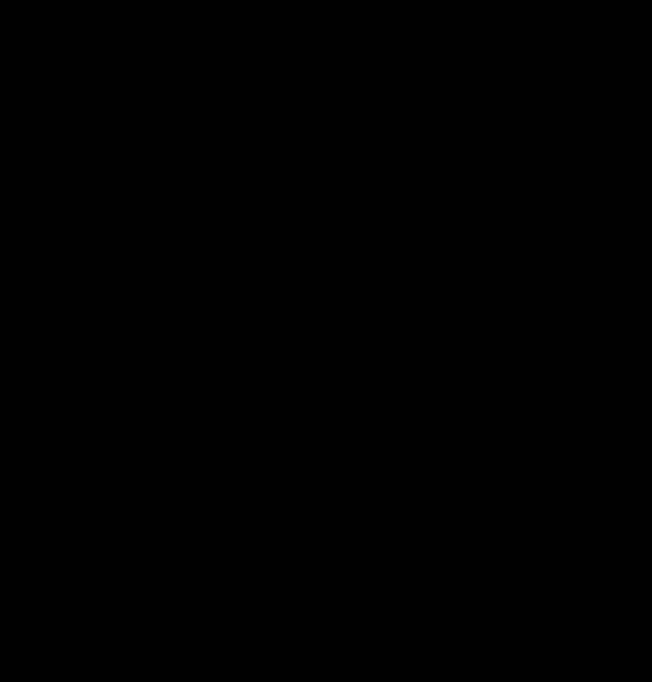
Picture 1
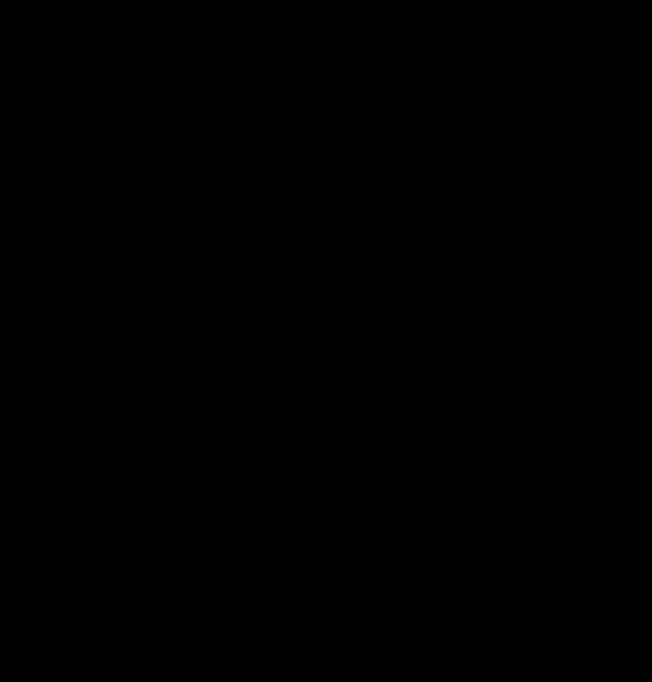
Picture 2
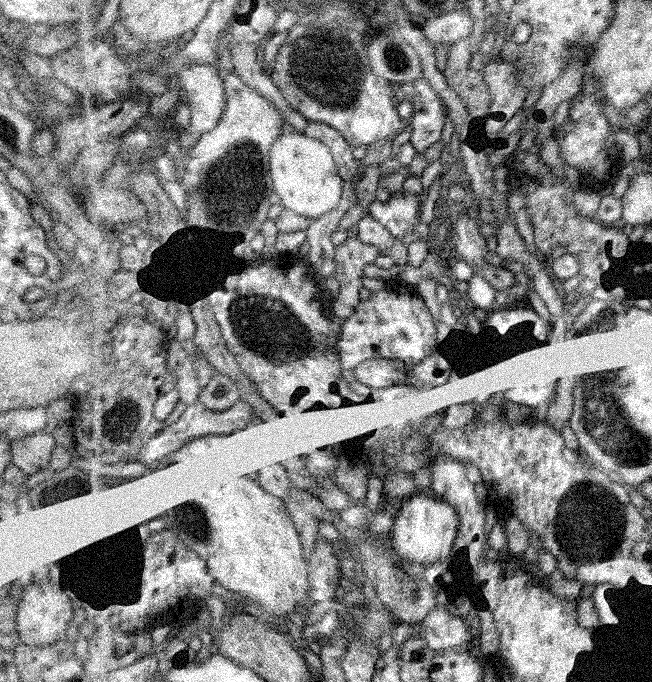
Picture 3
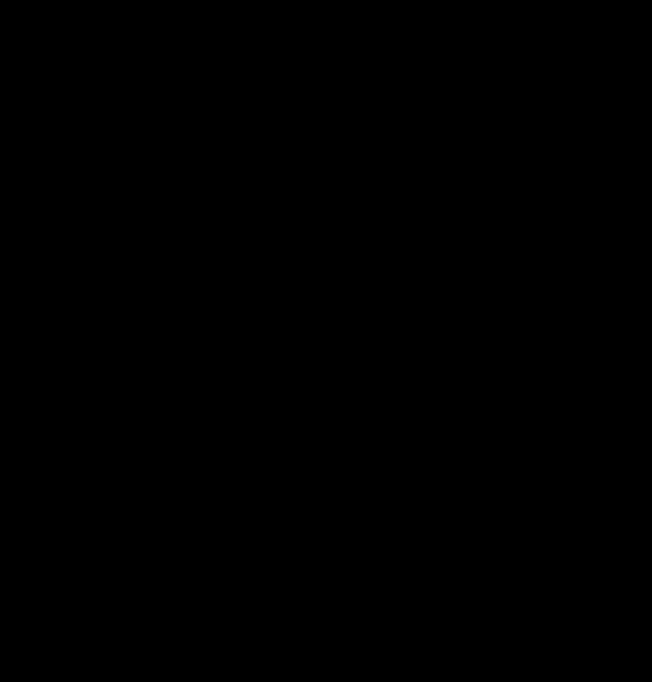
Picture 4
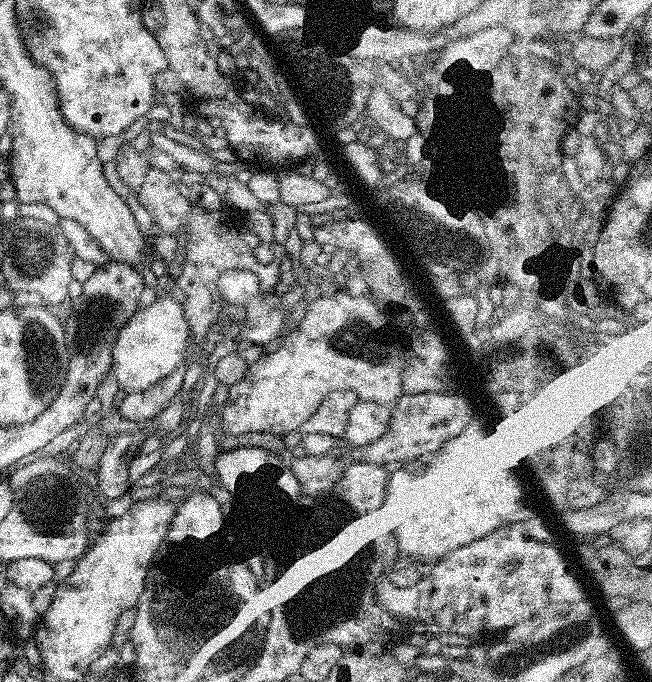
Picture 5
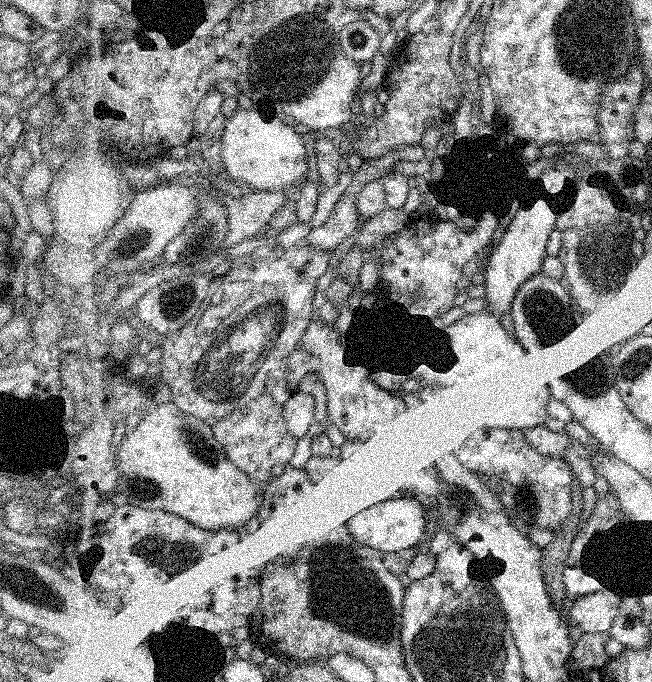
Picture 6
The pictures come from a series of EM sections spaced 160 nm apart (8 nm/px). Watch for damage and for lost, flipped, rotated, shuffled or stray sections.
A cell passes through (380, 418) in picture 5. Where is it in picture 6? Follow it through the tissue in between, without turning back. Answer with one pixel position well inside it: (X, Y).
(300, 410)

